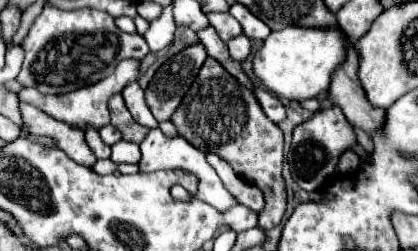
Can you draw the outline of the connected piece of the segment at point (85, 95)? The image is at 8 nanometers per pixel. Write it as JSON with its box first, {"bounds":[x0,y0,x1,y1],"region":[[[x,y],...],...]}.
{"bounds":[18,58,140,128],"region":[[[126,58],[126,60],[122,60],[122,62],[116,66],[114,74],[110,74],[108,78],[104,78],[104,80],[92,84],[92,86],[74,90],[74,92],[62,94],[62,96],[48,96],[48,94],[40,94],[40,92],[34,90],[34,88],[22,88],[22,90],[18,92],[18,98],[20,98],[20,102],[28,102],[28,104],[32,104],[32,106],[44,110],[46,114],[50,114],[50,116],[54,116],[54,118],[58,118],[58,120],[62,120],[62,122],[70,122],[70,124],[80,126],[80,128],[84,128],[86,124],[92,124],[92,126],[100,128],[100,126],[104,126],[104,124],[110,122],[108,98],[110,98],[112,94],[122,92],[130,82],[136,82],[138,78],[140,78],[140,60],[136,60],[136,58]]]}

